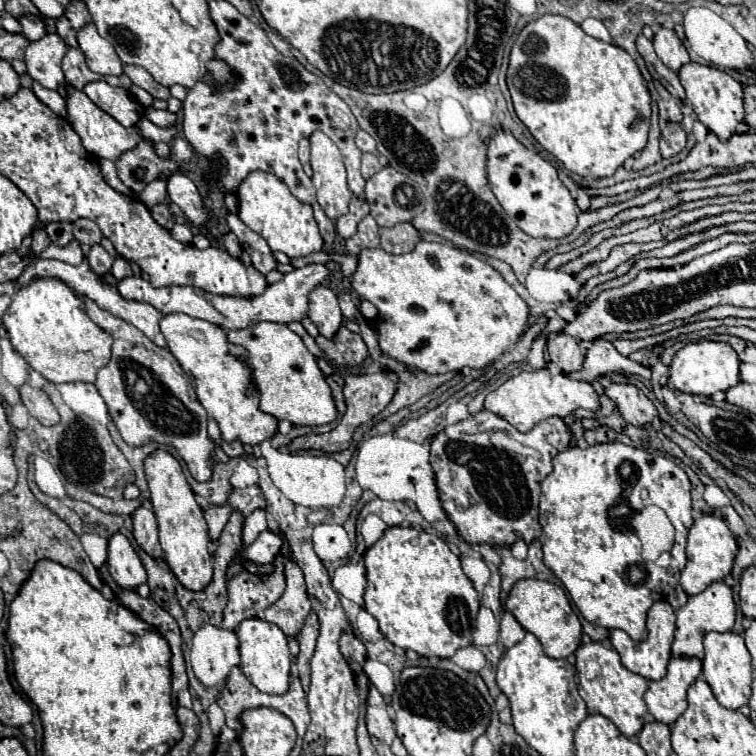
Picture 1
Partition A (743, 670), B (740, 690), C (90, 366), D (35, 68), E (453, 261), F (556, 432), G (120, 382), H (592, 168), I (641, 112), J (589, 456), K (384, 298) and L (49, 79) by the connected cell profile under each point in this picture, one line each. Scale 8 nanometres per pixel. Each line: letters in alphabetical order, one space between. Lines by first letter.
A B
C
D L
E K
F
G
H I
J

